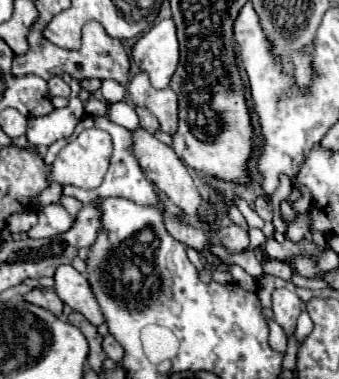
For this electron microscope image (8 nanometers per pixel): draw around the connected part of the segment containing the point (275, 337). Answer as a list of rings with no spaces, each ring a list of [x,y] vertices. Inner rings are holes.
[[[267,318],[267,324],[269,324],[269,344],[273,350],[277,352],[285,352],[285,334],[279,326],[275,326],[273,320]]]

